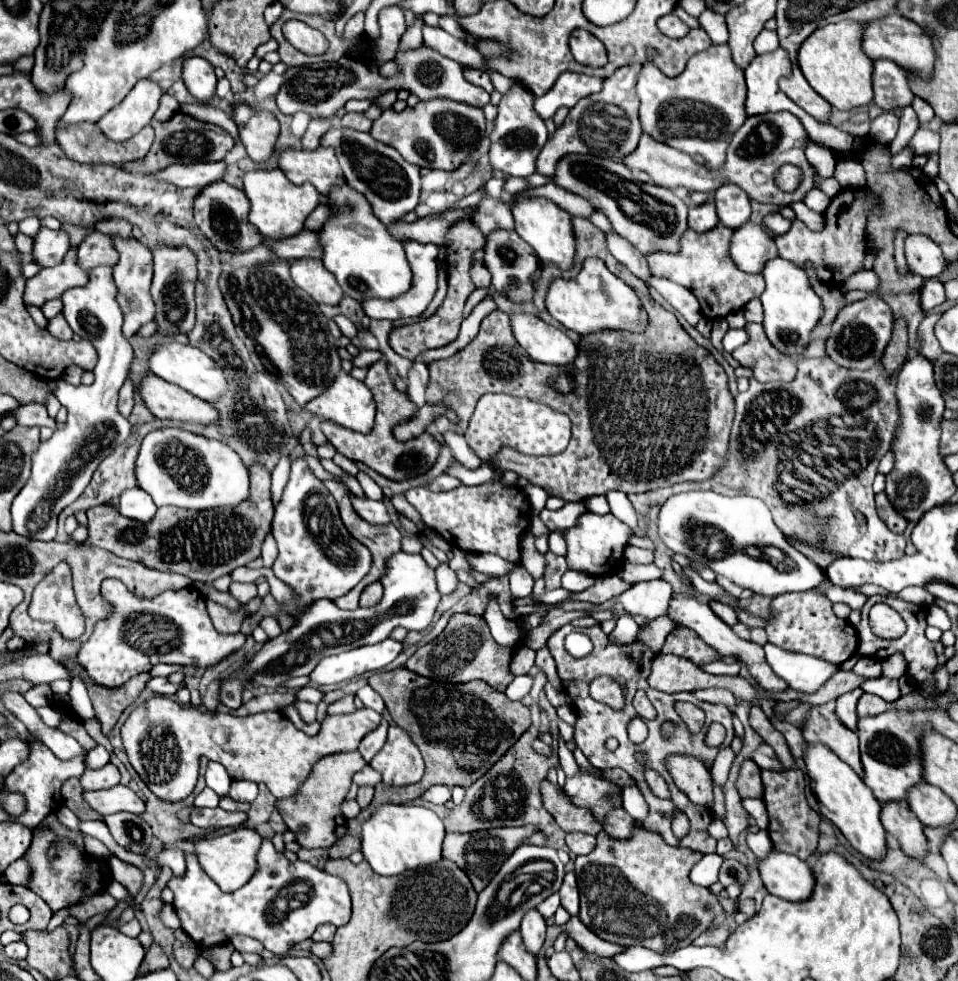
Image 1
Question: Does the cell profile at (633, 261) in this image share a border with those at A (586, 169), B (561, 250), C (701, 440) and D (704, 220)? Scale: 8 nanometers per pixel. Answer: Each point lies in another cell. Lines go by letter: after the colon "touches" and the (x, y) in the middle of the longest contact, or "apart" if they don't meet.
A: touches (629, 242)
B: apart
C: touches (622, 263)
D: apart

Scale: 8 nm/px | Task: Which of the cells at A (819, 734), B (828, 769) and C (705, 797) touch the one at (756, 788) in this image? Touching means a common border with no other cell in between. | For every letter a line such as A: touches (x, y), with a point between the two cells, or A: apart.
A: apart
B: apart
C: apart

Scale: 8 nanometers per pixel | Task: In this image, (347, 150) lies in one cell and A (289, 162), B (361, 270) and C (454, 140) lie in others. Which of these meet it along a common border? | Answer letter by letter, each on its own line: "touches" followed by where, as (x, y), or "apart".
A: touches (336, 159)
B: touches (367, 202)
C: touches (396, 149)

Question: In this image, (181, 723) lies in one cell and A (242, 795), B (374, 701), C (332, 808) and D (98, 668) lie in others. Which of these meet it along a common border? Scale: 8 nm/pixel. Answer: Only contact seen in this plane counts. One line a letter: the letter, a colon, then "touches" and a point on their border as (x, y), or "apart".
A: touches (246, 779)
B: touches (372, 708)
C: touches (311, 771)
D: apart

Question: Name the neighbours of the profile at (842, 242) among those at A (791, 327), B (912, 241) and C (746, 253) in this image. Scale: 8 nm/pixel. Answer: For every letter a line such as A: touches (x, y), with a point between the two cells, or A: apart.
A: touches (791, 262)
B: apart
C: touches (775, 245)

